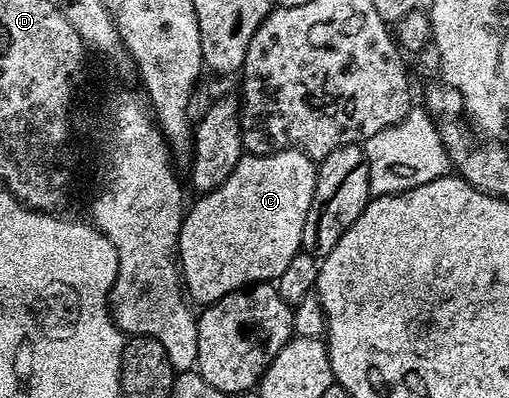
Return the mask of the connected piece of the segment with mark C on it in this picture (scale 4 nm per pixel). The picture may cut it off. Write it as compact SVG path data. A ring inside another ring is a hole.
M284 146L265 156L244 154L241 155L238 166L234 166L234 170L230 176L220 186L215 188L213 192L203 193L199 198L196 198L200 200L194 201L193 204L191 201L190 207L185 211L184 221L180 223L178 267L182 273L183 287L193 301L196 299L200 303L200 306L215 304L217 300L222 299L224 296L229 296L231 292L237 292L240 288L247 288L261 282L275 281L276 277L282 274L282 270L286 270L286 265L290 262L290 258L294 258L294 254L301 251L302 226L306 226L306 214L310 210L310 202L314 198L317 167L317 161L313 160L311 156L307 156L305 152L300 151L295 146Z

